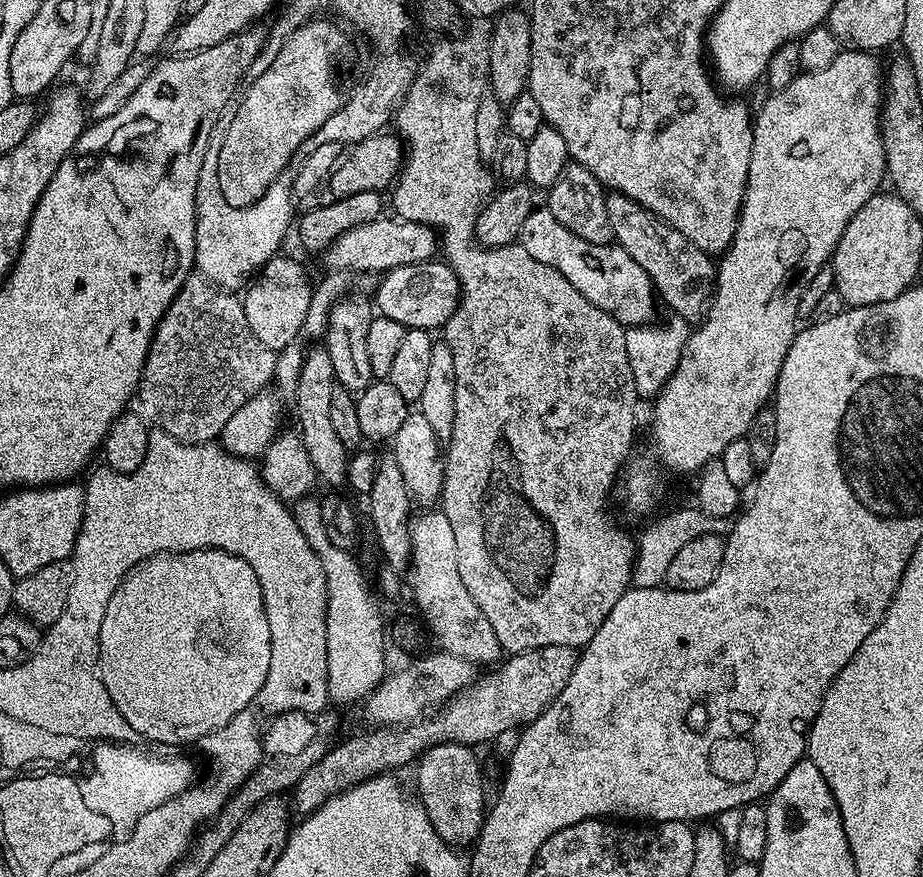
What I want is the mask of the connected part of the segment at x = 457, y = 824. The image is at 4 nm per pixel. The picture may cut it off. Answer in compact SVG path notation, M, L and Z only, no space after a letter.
M439 744L426 750L420 757L416 768L415 795L420 805L426 810L434 830L445 842L453 846L459 845L459 840L475 842L480 838L480 831L484 825L486 815L486 800L484 804L484 772L480 769L480 760L475 756L473 749L467 744Z

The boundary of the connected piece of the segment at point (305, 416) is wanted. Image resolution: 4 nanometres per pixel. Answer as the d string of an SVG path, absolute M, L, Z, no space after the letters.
M312 346L307 349L304 365L298 378L298 386L294 403L296 403L296 420L300 423L298 434L303 437L306 452L310 454L312 465L321 481L328 484L343 485L348 479L349 449L338 438L338 430L334 430L334 418L331 406L334 390L338 387L334 366L331 365L327 347Z

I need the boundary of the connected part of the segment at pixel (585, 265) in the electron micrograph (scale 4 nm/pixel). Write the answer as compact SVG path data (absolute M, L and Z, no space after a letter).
M546 206L533 207L532 212L522 222L520 239L518 241L530 258L543 262L545 266L554 266L582 298L594 302L598 310L606 310L618 323L625 326L639 326L653 319L652 311L658 305L658 296L652 286L652 279L626 254L619 244L595 244L586 242L586 238L578 238Z

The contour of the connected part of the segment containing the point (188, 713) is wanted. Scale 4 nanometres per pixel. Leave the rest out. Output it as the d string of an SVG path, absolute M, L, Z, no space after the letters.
M195 548L185 552L159 552L150 558L146 558L141 564L129 570L124 576L123 582L114 590L110 606L106 606L106 618L102 618L102 630L100 631L100 651L98 653L98 671L114 706L120 712L126 722L136 733L144 735L153 744L168 743L171 746L177 744L192 744L195 740L203 741L212 732L225 727L230 723L230 714L226 710L220 710L222 698L220 698L220 684L216 680L216 658L224 660L242 660L248 662L248 654L258 654L260 650L272 648L272 639L268 629L268 615L264 609L264 595L262 586L258 582L258 574L240 556L230 554L226 550L217 548Z

